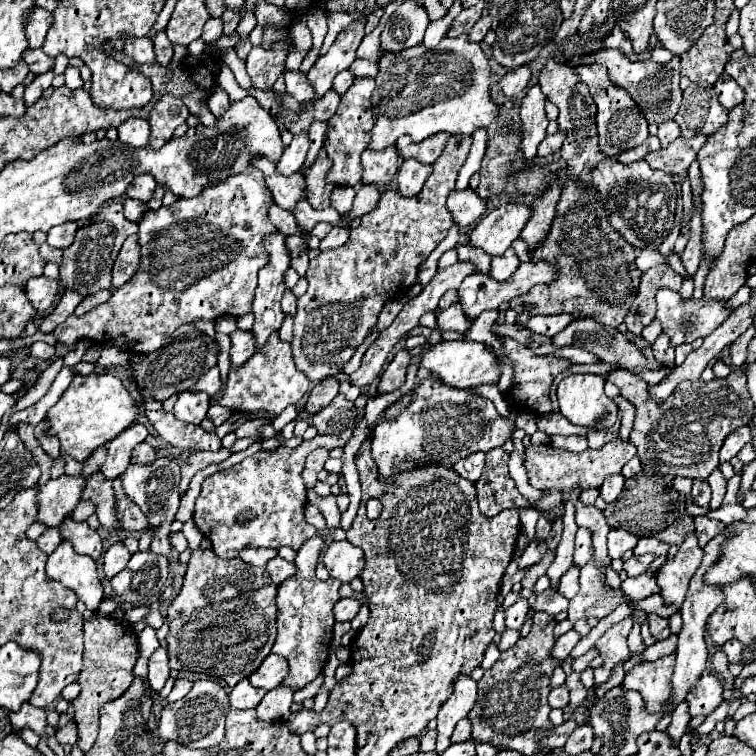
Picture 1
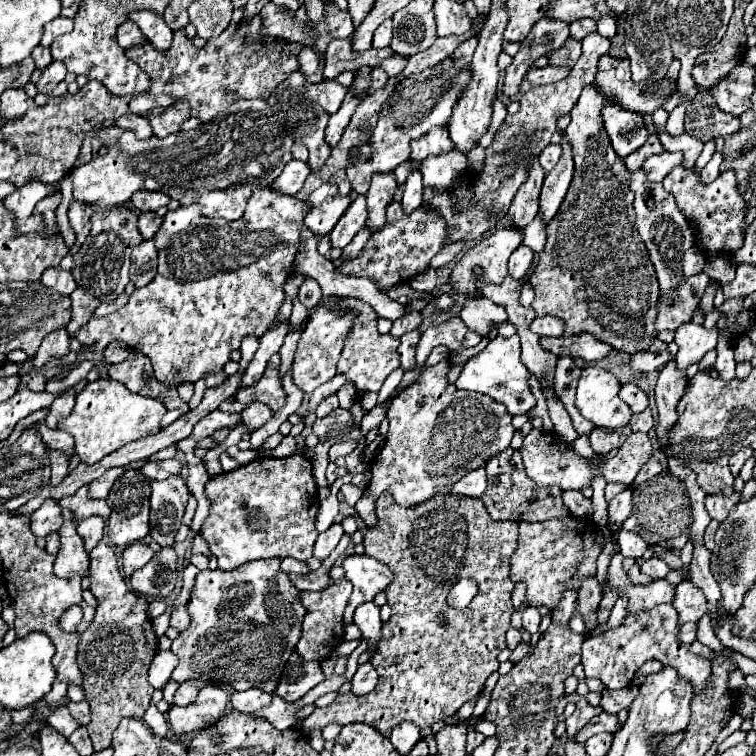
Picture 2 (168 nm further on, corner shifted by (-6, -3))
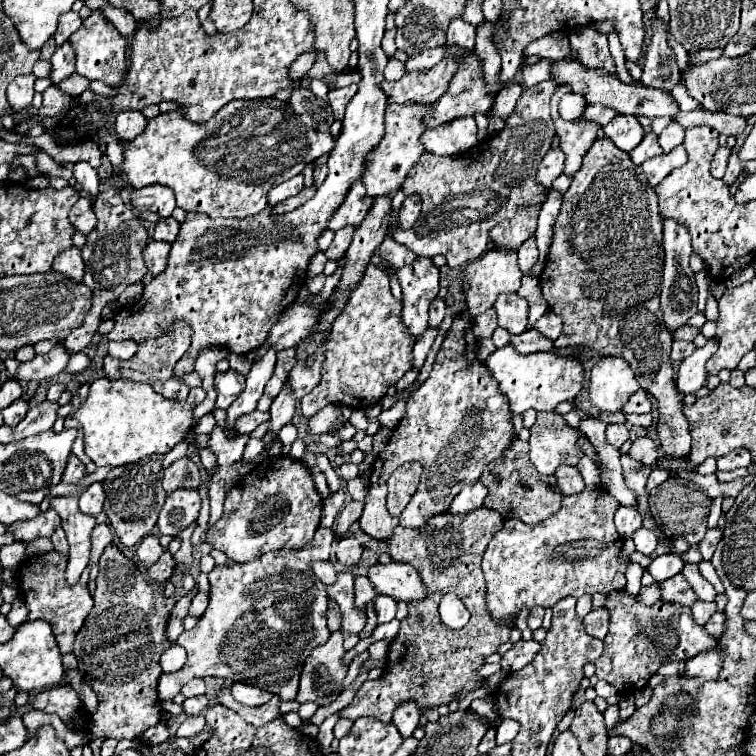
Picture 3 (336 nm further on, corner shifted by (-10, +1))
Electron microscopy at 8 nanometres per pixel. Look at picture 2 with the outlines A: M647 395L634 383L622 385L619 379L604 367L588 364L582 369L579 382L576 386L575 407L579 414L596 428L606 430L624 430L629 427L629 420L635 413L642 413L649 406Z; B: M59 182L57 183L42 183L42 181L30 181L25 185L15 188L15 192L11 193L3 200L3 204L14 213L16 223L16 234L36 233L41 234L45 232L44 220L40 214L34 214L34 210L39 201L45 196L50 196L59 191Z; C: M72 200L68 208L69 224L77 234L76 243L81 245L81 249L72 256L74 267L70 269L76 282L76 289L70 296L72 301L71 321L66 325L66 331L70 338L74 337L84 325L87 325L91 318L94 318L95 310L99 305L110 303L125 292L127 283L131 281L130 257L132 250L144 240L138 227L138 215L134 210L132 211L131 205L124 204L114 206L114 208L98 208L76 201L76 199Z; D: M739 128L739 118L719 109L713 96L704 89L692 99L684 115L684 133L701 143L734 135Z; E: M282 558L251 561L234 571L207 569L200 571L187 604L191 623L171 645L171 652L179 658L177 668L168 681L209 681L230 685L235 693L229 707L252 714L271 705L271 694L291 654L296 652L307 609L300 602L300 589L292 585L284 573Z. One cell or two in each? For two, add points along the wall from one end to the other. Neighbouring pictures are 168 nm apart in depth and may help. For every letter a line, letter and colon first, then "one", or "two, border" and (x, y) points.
A: two, border (622, 385), (618, 396), (633, 413)
B: one
C: two, border (95, 207), (90, 217), (90, 231), (80, 244)
D: one
E: two, border (235, 691), (255, 687), (270, 694)

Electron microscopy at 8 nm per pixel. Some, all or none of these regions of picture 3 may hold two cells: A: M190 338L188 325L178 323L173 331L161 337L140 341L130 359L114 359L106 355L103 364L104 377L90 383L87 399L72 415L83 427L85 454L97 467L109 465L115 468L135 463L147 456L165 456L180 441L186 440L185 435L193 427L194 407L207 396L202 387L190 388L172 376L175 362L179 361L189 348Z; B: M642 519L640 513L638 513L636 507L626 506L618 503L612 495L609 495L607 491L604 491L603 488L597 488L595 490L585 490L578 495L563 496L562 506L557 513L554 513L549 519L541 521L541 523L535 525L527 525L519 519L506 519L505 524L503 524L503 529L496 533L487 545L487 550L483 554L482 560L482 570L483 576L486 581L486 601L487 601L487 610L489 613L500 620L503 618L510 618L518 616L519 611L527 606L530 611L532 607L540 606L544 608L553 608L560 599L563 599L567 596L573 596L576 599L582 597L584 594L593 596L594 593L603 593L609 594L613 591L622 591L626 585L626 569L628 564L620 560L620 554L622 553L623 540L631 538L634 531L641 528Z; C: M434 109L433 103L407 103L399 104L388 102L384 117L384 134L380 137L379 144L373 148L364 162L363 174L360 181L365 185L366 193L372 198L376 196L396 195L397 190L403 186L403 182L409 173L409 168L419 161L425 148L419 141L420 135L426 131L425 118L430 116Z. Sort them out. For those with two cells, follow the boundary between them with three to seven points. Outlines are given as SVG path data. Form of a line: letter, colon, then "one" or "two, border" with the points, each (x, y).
A: two, border (104, 376), (147, 383), (165, 398), (180, 401), (186, 398), (190, 388)
B: two, border (620, 504), (614, 510), (613, 524), (618, 536), (622, 540)
C: one

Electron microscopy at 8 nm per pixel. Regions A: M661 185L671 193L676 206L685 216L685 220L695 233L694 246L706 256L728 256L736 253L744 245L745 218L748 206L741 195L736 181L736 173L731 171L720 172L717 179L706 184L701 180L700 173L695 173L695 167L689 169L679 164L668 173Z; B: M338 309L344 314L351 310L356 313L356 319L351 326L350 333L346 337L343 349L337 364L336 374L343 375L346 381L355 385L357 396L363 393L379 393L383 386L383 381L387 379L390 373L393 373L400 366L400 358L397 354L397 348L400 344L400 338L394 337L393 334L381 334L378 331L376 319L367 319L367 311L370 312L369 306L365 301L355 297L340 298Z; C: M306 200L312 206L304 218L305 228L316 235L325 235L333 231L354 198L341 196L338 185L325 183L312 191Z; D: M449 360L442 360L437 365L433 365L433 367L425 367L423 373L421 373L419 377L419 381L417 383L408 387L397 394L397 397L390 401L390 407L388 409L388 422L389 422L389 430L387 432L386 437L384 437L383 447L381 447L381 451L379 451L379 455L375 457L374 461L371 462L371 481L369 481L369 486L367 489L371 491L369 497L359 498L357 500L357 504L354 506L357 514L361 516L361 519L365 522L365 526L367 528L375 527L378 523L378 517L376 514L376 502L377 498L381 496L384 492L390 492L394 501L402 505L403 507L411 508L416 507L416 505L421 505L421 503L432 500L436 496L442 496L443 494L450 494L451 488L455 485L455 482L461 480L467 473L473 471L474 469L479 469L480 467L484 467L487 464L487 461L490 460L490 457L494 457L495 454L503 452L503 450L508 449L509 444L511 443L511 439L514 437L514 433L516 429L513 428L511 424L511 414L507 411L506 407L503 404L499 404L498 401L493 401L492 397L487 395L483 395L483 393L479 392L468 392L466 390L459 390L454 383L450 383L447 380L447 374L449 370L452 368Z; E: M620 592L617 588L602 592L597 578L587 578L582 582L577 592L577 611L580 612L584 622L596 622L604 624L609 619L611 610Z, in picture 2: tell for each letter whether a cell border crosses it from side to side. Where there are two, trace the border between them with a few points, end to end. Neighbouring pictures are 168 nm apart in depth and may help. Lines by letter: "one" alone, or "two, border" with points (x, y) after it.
A: one
B: one
C: one
D: one
E: two, border (603, 592), (595, 611), (596, 619)

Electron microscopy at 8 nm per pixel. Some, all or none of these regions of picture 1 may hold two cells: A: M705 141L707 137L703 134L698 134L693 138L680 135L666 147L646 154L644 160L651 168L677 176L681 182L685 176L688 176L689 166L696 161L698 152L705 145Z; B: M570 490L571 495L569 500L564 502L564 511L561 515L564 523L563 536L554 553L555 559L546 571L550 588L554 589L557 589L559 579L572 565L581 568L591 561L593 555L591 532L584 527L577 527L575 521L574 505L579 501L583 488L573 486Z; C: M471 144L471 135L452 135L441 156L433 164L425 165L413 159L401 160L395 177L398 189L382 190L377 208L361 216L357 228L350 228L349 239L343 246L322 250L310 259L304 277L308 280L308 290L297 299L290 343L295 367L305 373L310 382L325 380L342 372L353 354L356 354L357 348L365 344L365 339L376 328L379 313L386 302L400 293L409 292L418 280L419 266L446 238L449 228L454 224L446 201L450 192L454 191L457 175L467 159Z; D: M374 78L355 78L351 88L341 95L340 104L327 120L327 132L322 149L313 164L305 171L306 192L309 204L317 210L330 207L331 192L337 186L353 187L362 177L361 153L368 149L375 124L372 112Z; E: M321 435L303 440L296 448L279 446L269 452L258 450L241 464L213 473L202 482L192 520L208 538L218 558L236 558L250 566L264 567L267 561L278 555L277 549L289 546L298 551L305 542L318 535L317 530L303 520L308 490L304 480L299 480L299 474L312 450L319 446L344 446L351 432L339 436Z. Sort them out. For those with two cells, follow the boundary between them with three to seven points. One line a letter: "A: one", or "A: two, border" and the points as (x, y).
A: one
B: two, border (578, 527), (573, 539), (572, 564)
C: two, border (432, 164), (432, 171), (424, 181), (422, 188), (414, 195), (403, 195), (398, 189)
D: two, border (322, 148), (331, 165), (324, 176), (324, 181), (335, 186)
E: two, border (276, 549), (269, 547), (243, 548), (236, 556), (237, 558)

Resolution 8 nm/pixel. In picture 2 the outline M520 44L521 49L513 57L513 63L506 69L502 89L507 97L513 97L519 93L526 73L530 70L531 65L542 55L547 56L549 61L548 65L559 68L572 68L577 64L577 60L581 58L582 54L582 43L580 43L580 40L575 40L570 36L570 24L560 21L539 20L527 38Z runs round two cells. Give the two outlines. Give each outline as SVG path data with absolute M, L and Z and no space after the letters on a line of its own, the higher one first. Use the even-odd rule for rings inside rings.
M539 20L527 38L520 43L521 49L513 57L513 63L506 69L502 86L503 93L507 97L517 95L531 65L542 55L549 55L550 50L564 45L569 36L570 24L553 20Z
M569 36L564 45L557 49L550 50L549 55L546 55L549 61L548 65L559 68L572 68L577 64L577 60L581 58L582 43L580 40L575 40Z

